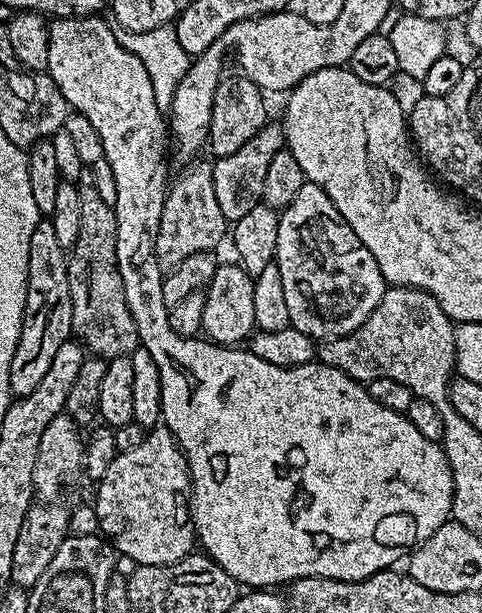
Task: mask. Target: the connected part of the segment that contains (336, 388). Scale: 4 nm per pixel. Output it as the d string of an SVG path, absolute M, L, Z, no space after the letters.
M57 16L48 20L48 37L50 38L50 54L48 55L47 73L58 86L62 98L66 98L69 109L80 112L94 125L94 130L102 138L102 150L106 162L110 162L110 170L114 170L114 182L118 182L118 202L116 210L116 253L118 254L118 274L122 274L122 290L126 290L126 306L130 306L130 318L134 318L134 326L138 330L140 347L150 350L150 358L158 362L158 374L162 378L162 417L163 427L172 431L184 457L188 459L188 470L192 473L192 499L190 501L190 519L194 525L194 536L205 553L216 561L226 574L236 580L237 585L247 586L252 590L272 590L275 584L291 585L293 580L310 578L330 578L331 580L365 580L376 572L391 569L395 560L403 561L411 549L421 544L438 526L447 522L452 514L452 499L454 498L454 478L450 470L450 462L446 458L443 447L437 441L425 438L414 422L408 420L403 412L389 410L382 406L361 381L350 378L342 370L334 366L326 366L319 362L283 368L274 366L252 352L240 346L225 346L214 344L207 338L195 336L179 336L174 334L168 317L169 305L162 298L162 282L165 273L156 258L156 239L158 238L158 222L162 222L162 206L164 197L168 195L170 176L168 180L168 148L170 152L170 124L165 113L160 111L155 101L154 88L151 86L151 76L137 55L132 54L122 46L115 37L115 27L107 19L100 20L94 16Z

